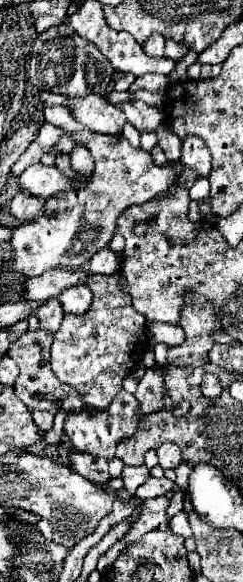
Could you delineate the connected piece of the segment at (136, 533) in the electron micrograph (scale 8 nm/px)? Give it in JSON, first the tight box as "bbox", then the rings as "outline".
{"bbox":[122,496,168,546],"outline":[[[166,496],[152,498],[152,500],[142,500],[138,518],[134,520],[132,528],[122,536],[122,540],[126,540],[126,546],[130,546],[132,542],[138,542],[150,530],[162,528],[166,524],[166,508],[168,508],[168,498]]]}

